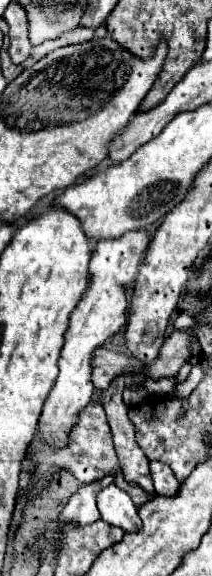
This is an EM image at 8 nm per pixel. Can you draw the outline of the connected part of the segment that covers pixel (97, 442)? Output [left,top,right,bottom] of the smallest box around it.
[31,404,153,506]

